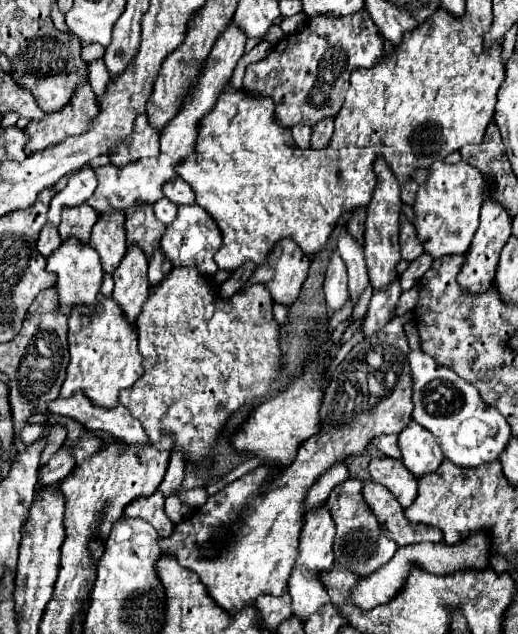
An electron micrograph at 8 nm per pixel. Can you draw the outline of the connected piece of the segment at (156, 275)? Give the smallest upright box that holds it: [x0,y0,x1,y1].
[148,251,172,287]

